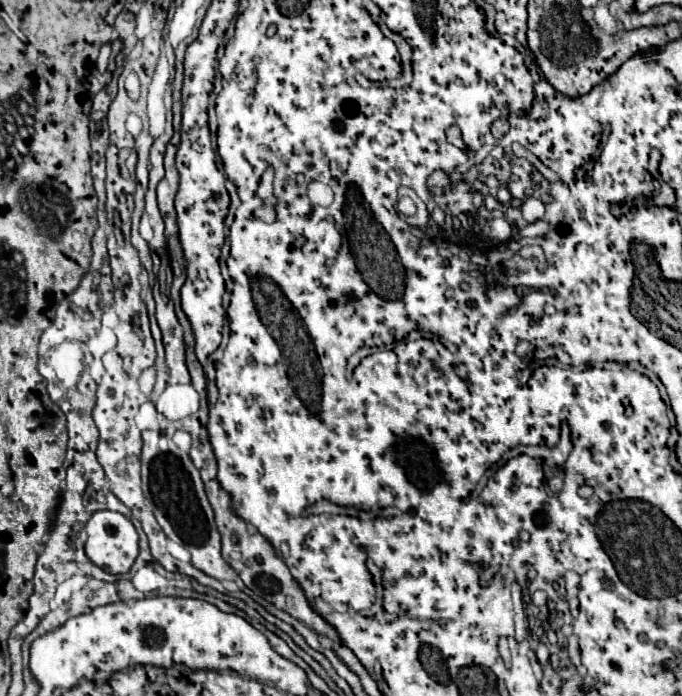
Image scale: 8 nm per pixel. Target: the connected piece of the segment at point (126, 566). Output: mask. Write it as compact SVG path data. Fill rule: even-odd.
M102 509L100 513L94 513L86 523L86 555L90 561L110 573L128 573L134 565L134 559L138 557L138 533L130 519L126 519L122 513Z

